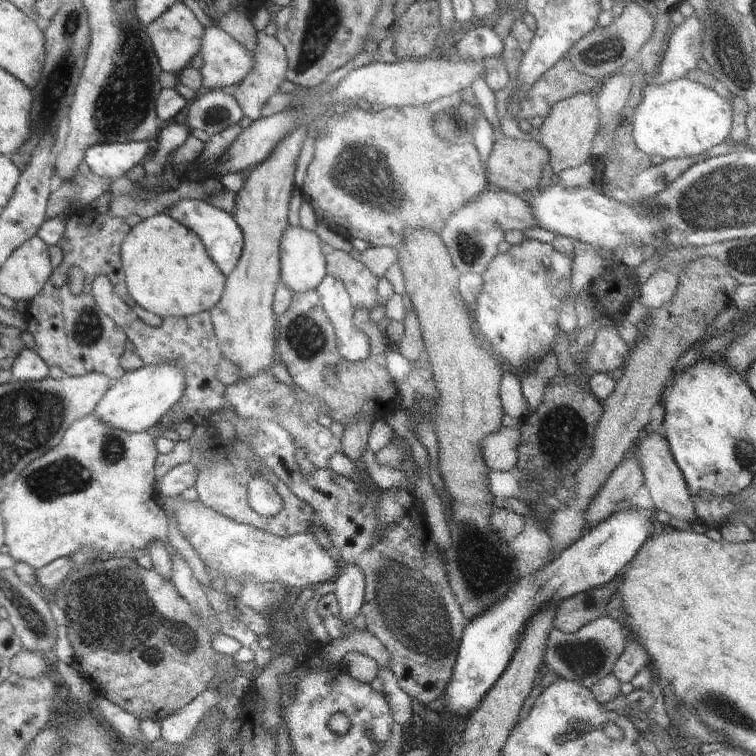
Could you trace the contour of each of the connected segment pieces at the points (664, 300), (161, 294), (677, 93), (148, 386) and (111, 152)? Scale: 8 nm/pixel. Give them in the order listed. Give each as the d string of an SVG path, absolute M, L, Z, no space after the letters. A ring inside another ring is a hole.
M659 269L638 288L638 300L650 311L662 309L675 297L679 275L673 270Z
M165 212L146 217L130 229L121 244L121 263L128 293L133 301L162 318L187 317L210 311L224 292L226 277L206 252L199 236Z
M684 77L661 85L646 83L641 91L641 101L630 122L637 147L648 156L684 159L727 142L733 119L732 106L711 88Z
M176 365L144 366L137 371L125 371L125 374L114 381L105 392L95 408L95 413L106 421L106 424L121 431L129 433L153 431L158 427L162 417L169 416L170 410L180 402L186 386L187 377Z
M128 141L123 143L96 143L84 156L91 175L107 179L117 179L126 175L138 163L144 163L153 145L146 141Z

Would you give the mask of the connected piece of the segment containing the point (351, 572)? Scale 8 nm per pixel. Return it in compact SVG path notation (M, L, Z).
M342 565L339 578L333 582L339 604L339 617L343 626L361 612L365 597L365 576L350 565Z

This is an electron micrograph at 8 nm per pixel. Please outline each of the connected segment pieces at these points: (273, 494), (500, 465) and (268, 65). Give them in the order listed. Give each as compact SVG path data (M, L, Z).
M252 479L248 483L247 501L251 512L258 516L278 514L283 507L280 495L268 479Z
M502 426L481 440L482 456L490 471L510 472L516 468L520 437L518 426Z
M265 31L257 33L257 44L252 54L252 68L248 71L248 74L233 87L231 93L237 100L245 116L255 121L260 118L259 114L265 100L270 98L285 80L287 56L285 48L275 35L268 35Z

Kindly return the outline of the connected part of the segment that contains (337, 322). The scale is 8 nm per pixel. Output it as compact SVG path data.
M326 275L315 291L331 320L339 353L345 359L364 361L366 355L370 354L369 338L357 327L355 308L342 282Z

